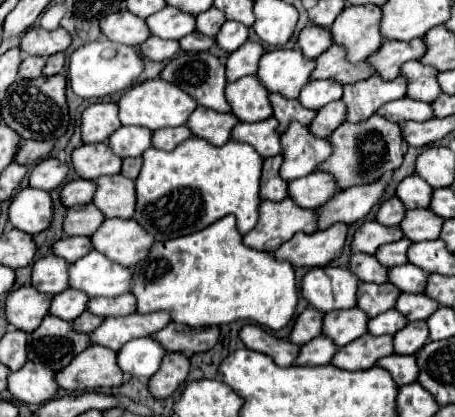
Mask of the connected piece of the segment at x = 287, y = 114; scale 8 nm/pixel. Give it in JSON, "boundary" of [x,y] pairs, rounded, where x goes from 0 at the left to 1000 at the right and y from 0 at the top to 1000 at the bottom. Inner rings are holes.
{"boundary":[[[591,225],[591,240],[600,249],[600,273],[613,288],[613,317],[626,317],[626,307],[635,307],[635,297],[644,288],[657,288],[662,297],[679,297],[697,269],[692,264],[670,264],[670,254],[662,254],[662,245],[653,240],[626,240],[626,230],[613,225]]]}

